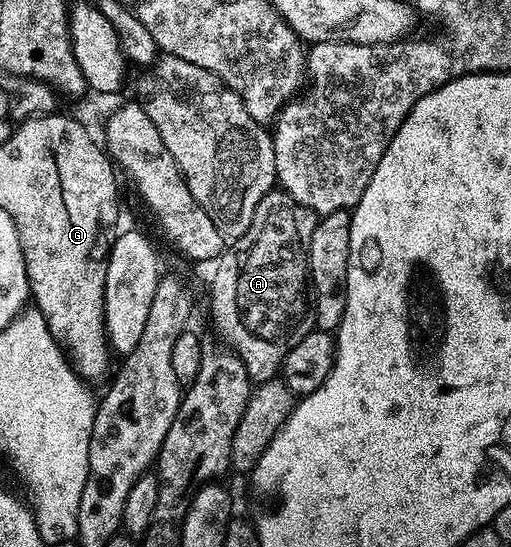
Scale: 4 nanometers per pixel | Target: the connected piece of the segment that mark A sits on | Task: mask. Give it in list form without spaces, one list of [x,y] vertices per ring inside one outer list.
[[[273,189],[263,198],[261,205],[257,205],[257,209],[253,213],[253,221],[251,222],[250,229],[240,239],[234,240],[214,264],[214,267],[216,267],[215,276],[211,279],[211,313],[215,317],[215,323],[221,331],[219,333],[222,335],[222,338],[230,346],[238,350],[252,384],[268,383],[270,379],[276,378],[280,374],[283,359],[289,353],[289,349],[293,349],[293,345],[297,345],[297,341],[301,341],[301,337],[305,337],[309,332],[316,330],[313,299],[309,294],[309,272],[307,270],[309,241],[313,237],[313,229],[315,228],[316,222],[317,216],[315,212],[310,211],[308,207],[302,207],[300,203],[292,203],[290,195],[284,193],[282,190]]]

